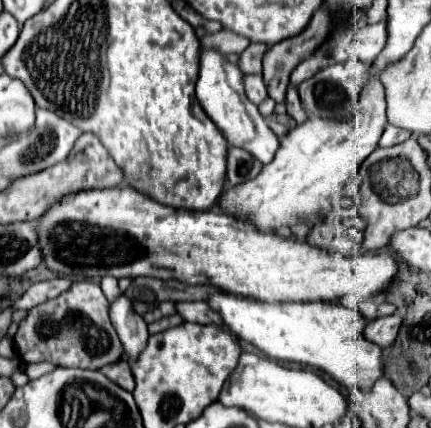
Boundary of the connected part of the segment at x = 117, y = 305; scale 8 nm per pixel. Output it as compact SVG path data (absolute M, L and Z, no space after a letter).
M124 293L110 303L110 319L124 345L124 351L130 355L130 359L136 359L148 341L148 329L146 321L132 311L132 303L128 303Z

